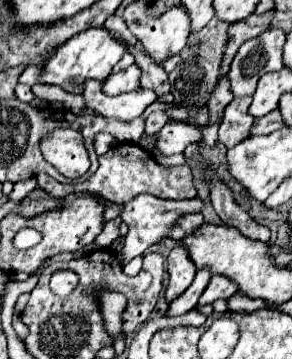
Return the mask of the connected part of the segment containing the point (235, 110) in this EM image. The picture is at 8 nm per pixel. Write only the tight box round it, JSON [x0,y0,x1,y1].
[219,95,255,149]

